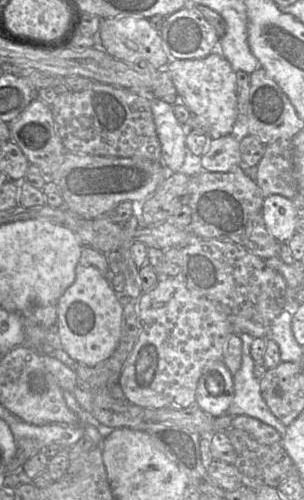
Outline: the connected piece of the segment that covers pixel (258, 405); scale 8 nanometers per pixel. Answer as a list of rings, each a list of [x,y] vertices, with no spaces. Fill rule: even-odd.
[[[242,333],[239,337],[242,341],[242,363],[233,375],[234,396],[227,414],[256,418],[275,428],[283,437],[286,427],[268,408],[260,391],[259,380],[254,375],[255,361],[251,357],[251,344],[255,338],[247,333]]]

